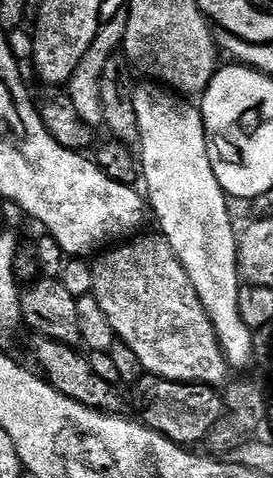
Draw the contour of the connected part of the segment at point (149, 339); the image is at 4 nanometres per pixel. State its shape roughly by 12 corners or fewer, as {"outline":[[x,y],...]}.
{"outline":[[167,239],[92,263],[142,371],[216,387],[231,367]]}

